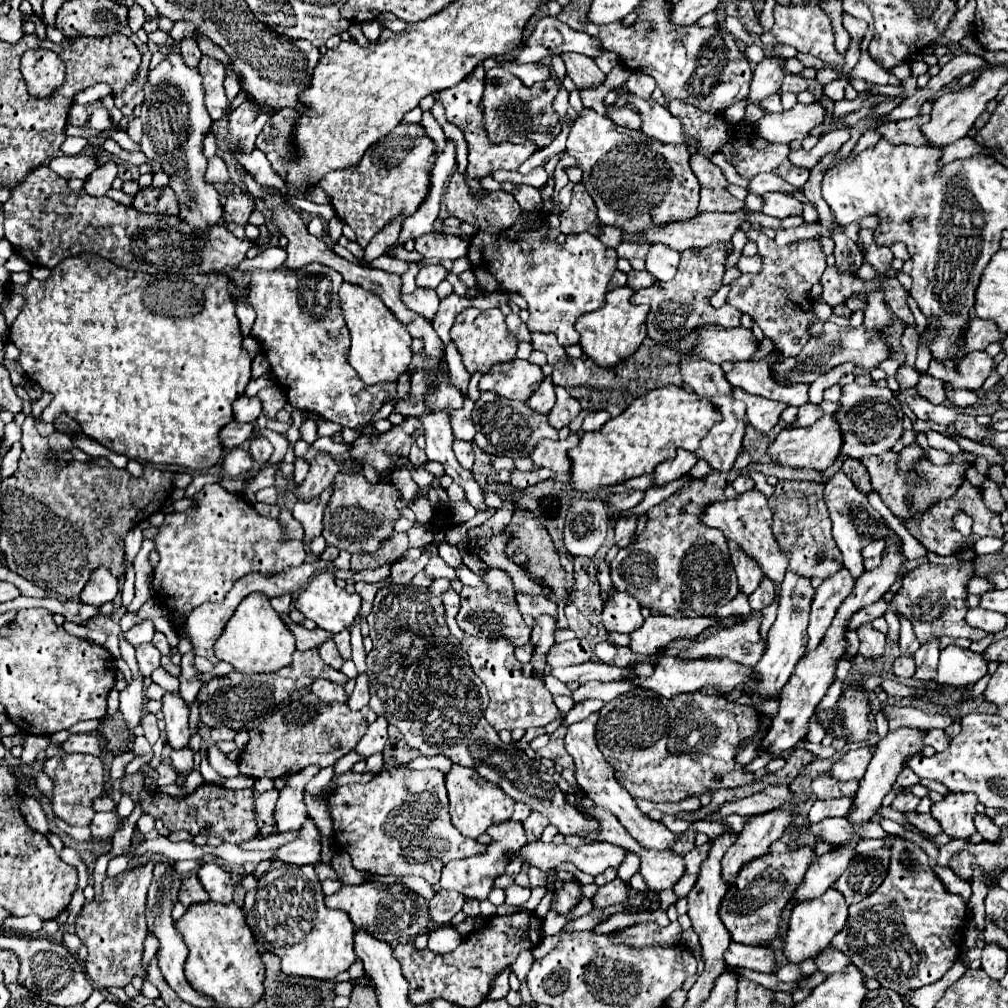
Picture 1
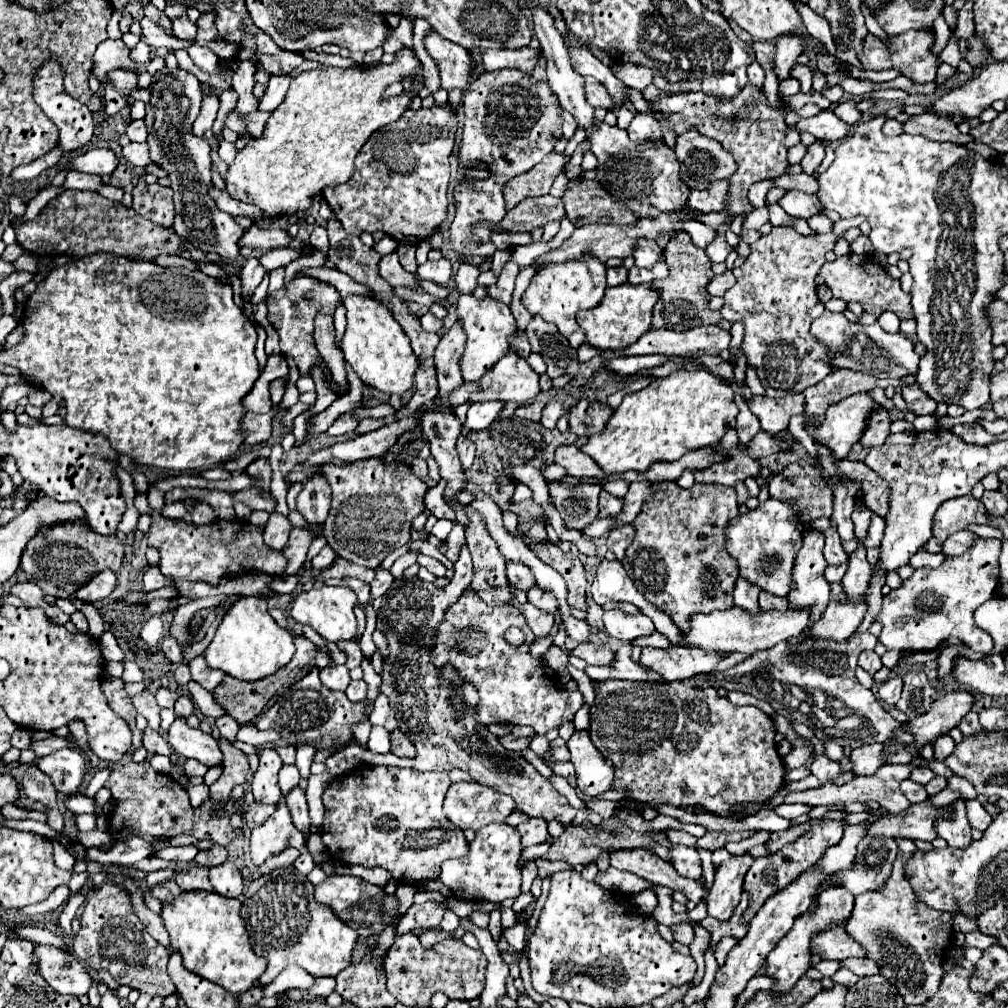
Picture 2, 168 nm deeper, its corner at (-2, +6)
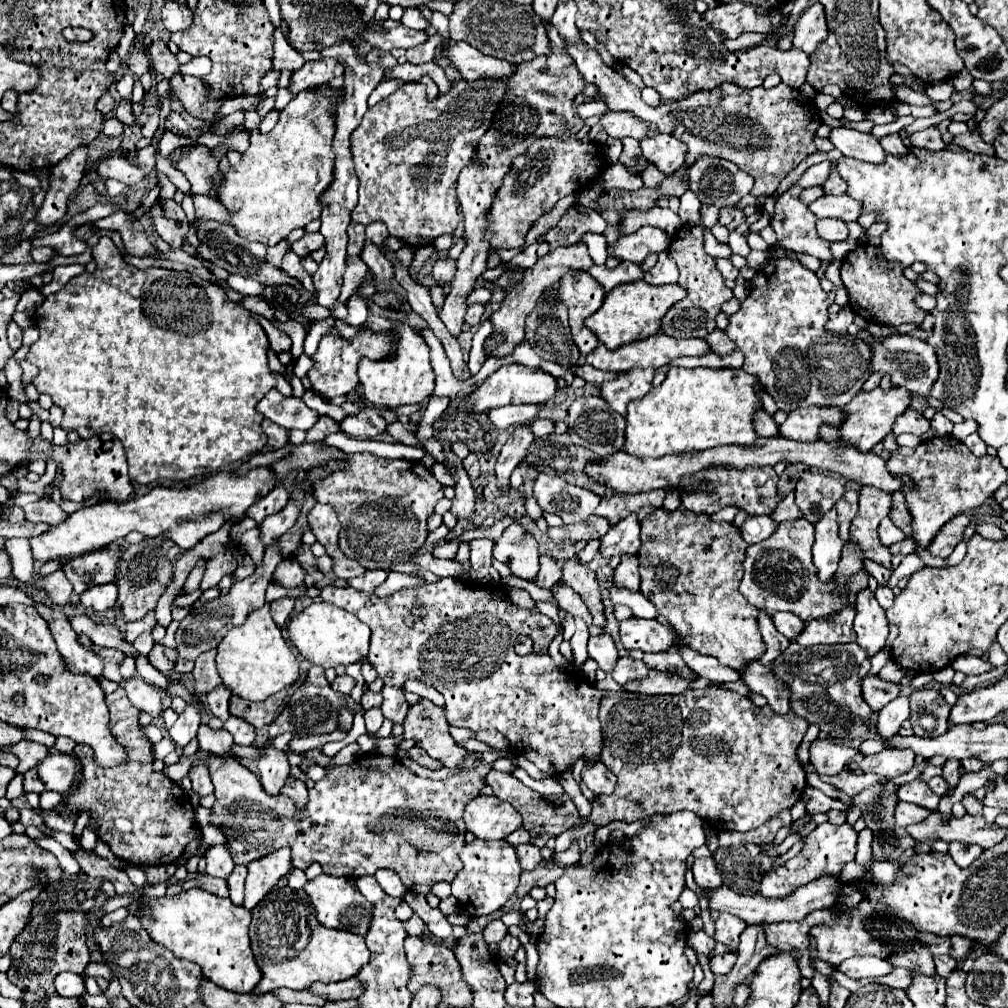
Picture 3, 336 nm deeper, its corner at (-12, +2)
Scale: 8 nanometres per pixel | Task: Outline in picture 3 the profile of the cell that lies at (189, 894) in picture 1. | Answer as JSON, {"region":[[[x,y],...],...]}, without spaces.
{"region":[[[194,875],[190,879],[186,879],[182,883],[182,889],[192,889],[192,887],[198,887],[198,889],[204,889],[208,893],[214,893],[218,897],[228,897],[228,885],[224,879],[218,879],[218,877],[212,877],[212,875]]]}

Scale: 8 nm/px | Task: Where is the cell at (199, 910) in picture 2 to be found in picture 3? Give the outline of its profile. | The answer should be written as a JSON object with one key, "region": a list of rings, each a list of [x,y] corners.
{"region":[[[190,889],[174,897],[150,899],[140,909],[140,919],[152,941],[164,945],[178,959],[200,965],[204,977],[222,989],[250,993],[262,979],[248,939],[250,911],[236,907],[230,899],[220,899],[202,889]]]}

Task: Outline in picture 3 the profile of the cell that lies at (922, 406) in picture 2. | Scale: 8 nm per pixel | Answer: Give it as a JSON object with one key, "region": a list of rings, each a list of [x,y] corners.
{"region":[[[908,409],[908,413],[900,415],[896,419],[896,425],[892,425],[892,435],[898,437],[902,433],[912,433],[912,435],[922,435],[930,429],[930,423],[916,411],[916,409]]]}

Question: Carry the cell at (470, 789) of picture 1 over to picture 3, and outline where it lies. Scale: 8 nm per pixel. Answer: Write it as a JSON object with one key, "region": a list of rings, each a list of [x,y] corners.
{"region":[[[480,795],[466,805],[464,823],[478,839],[506,839],[512,831],[520,829],[522,817],[506,801],[494,795]]]}

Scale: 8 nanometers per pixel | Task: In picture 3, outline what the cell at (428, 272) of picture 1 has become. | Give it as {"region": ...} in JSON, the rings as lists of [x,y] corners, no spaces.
{"region":[[[438,259],[434,263],[434,269],[432,269],[432,277],[438,281],[438,283],[450,283],[452,277],[456,273],[456,261],[454,259]]]}

